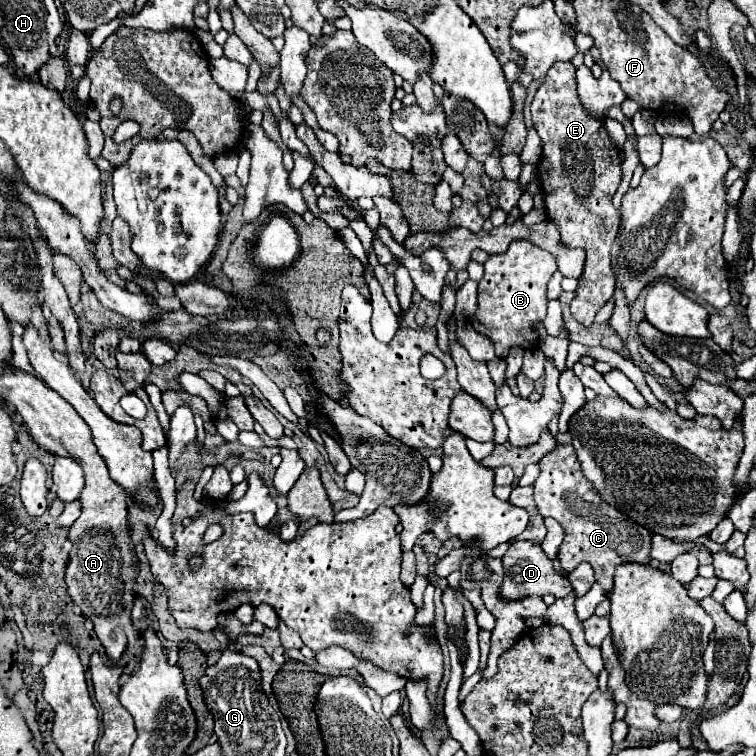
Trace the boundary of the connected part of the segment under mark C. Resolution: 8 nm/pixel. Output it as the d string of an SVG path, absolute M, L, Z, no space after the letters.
M556 445L554 451L540 459L540 475L534 481L534 501L542 517L554 517L564 527L564 541L558 559L566 573L574 571L582 561L590 563L596 581L610 591L614 587L614 571L620 563L650 563L650 531L634 523L618 509L610 507L590 485L580 469L580 461L572 445Z

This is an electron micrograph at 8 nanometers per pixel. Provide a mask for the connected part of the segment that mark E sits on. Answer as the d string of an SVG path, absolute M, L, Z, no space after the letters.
M570 61L554 63L548 69L532 101L532 121L544 147L536 181L546 199L546 213L560 229L562 241L568 247L582 247L586 251L586 267L578 279L578 291L570 309L578 323L590 327L600 307L614 295L610 247L618 235L620 213L612 205L612 195L622 181L620 151L612 145L604 121L590 115L582 105Z

